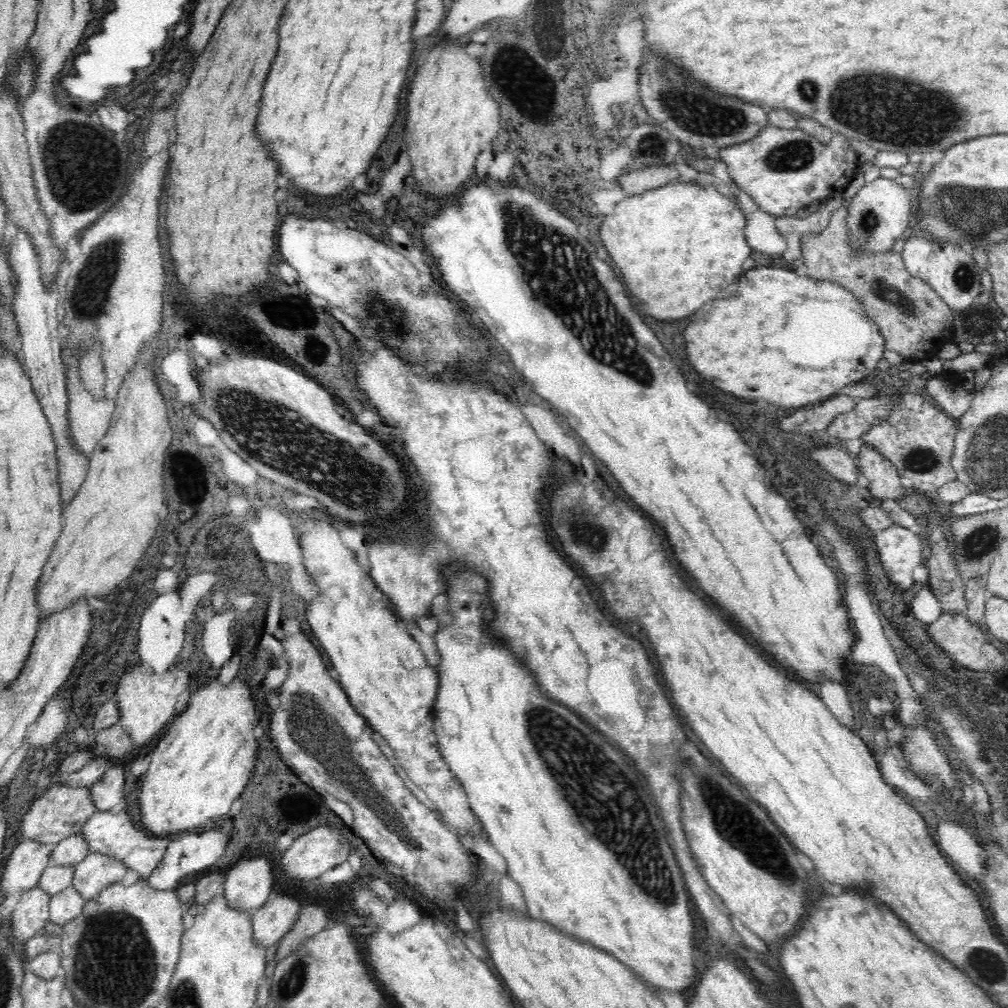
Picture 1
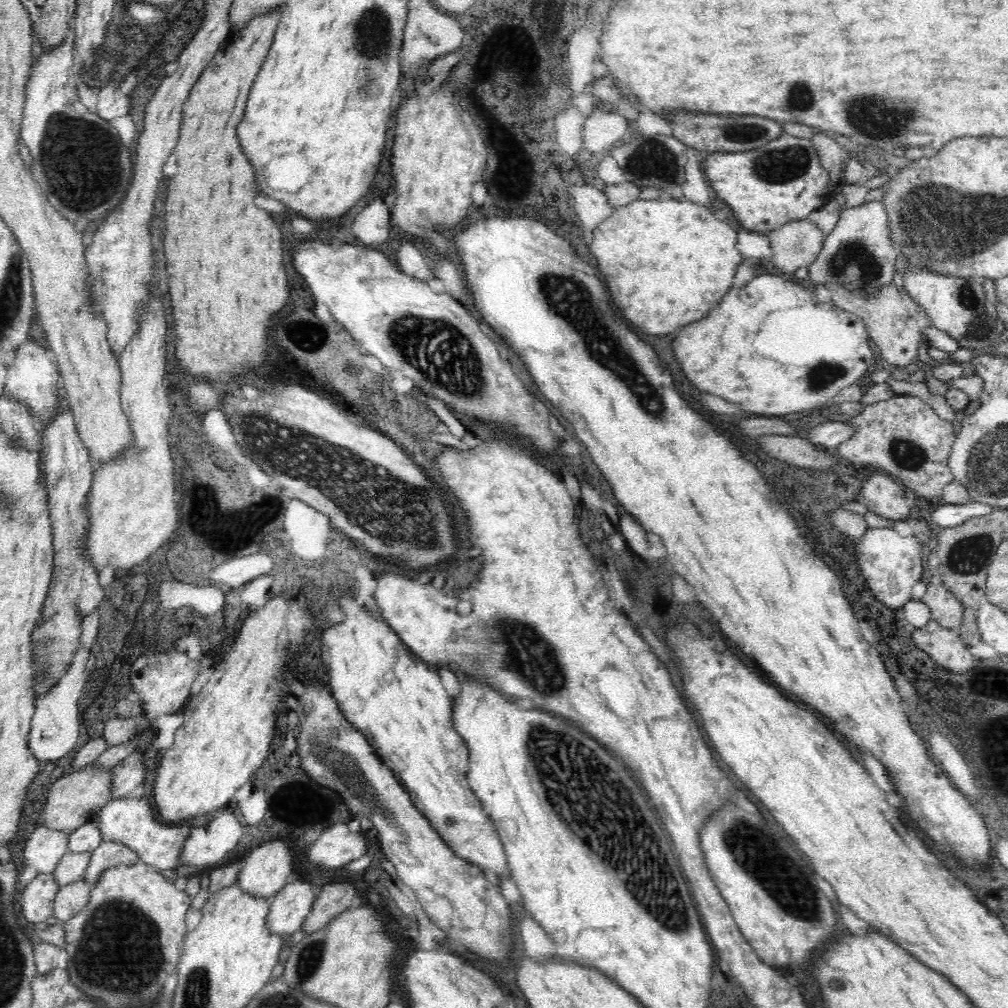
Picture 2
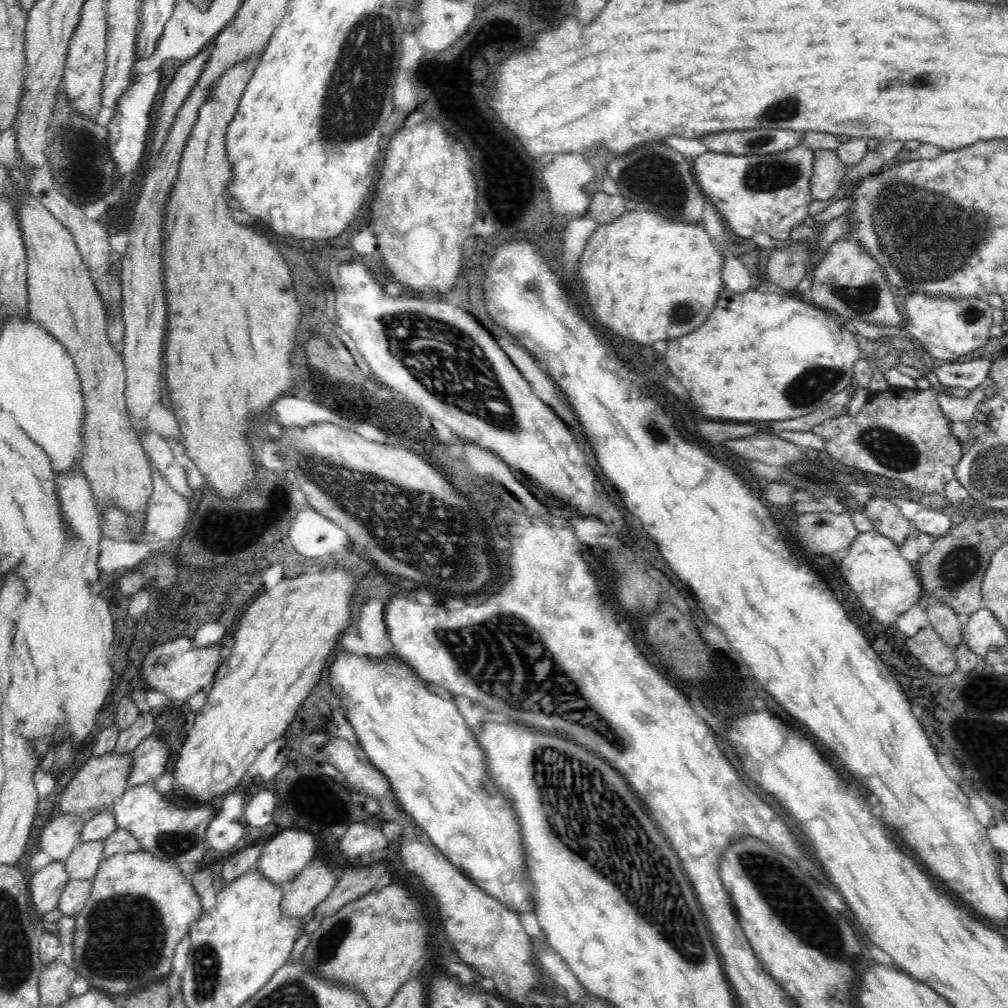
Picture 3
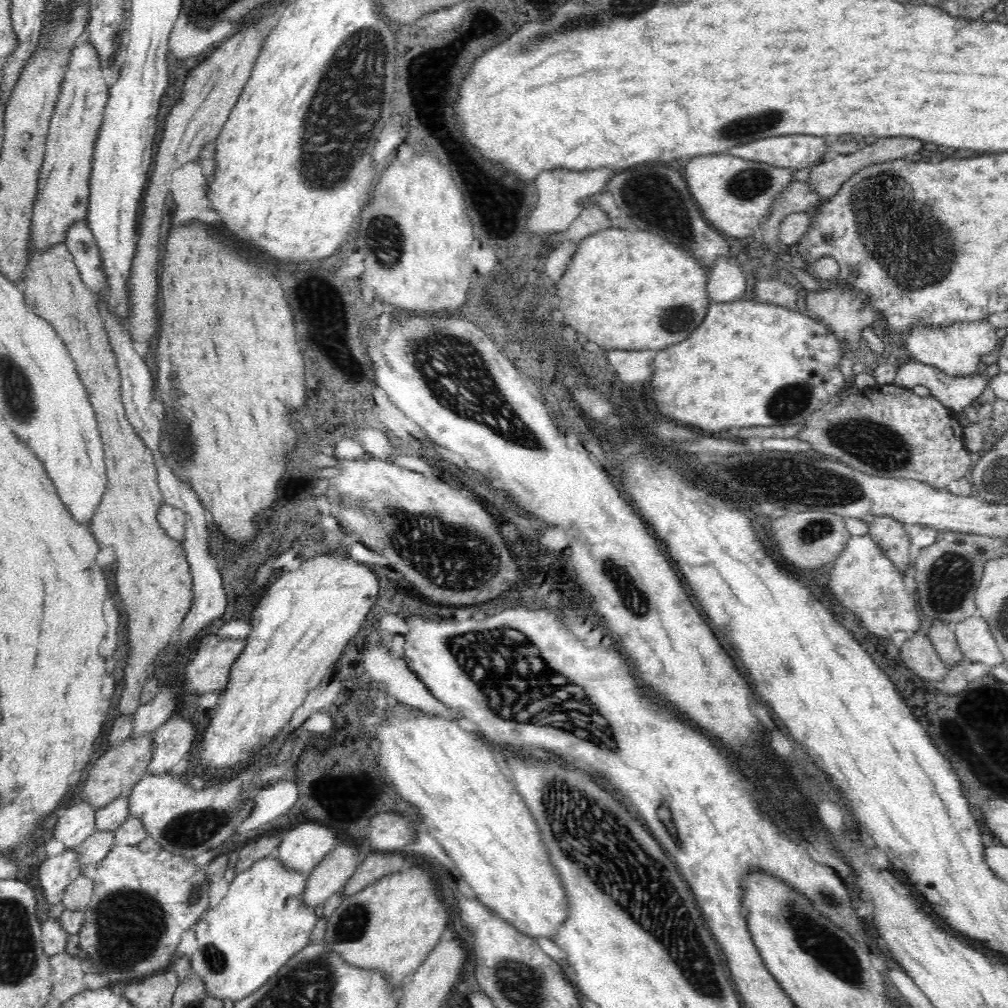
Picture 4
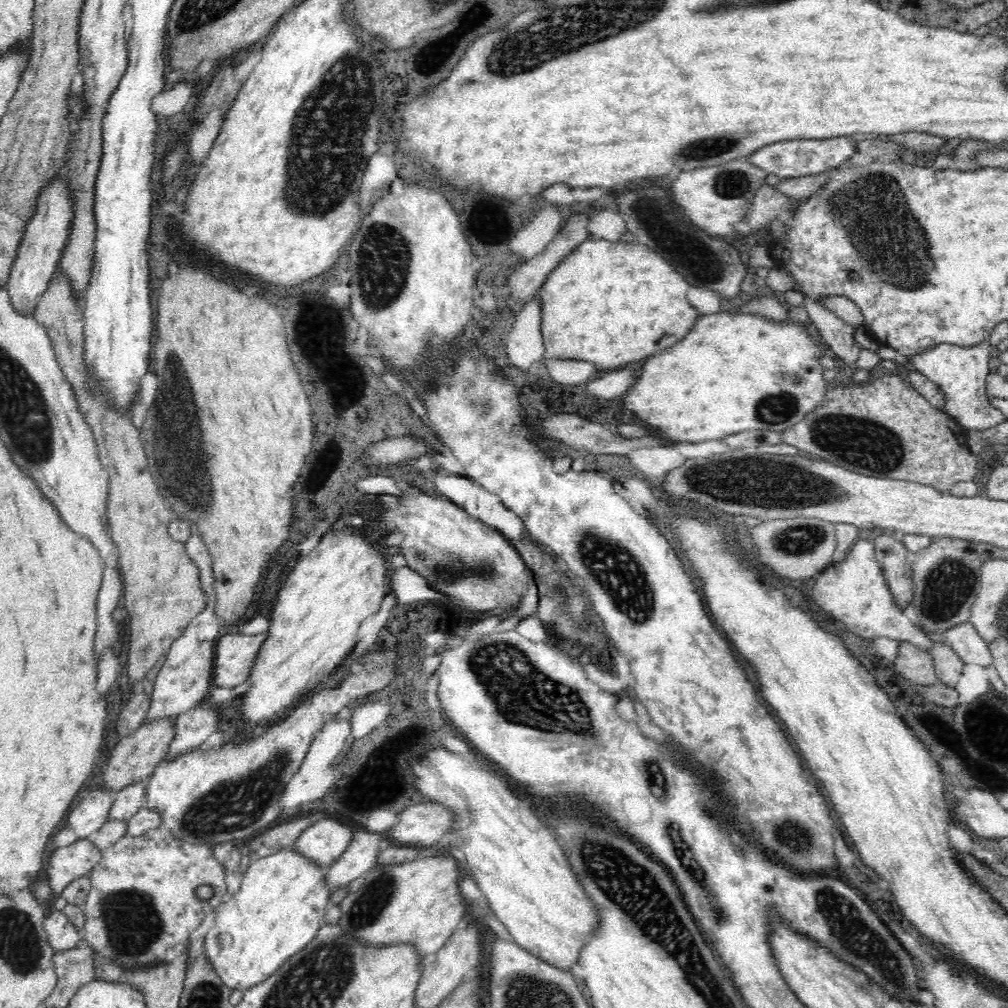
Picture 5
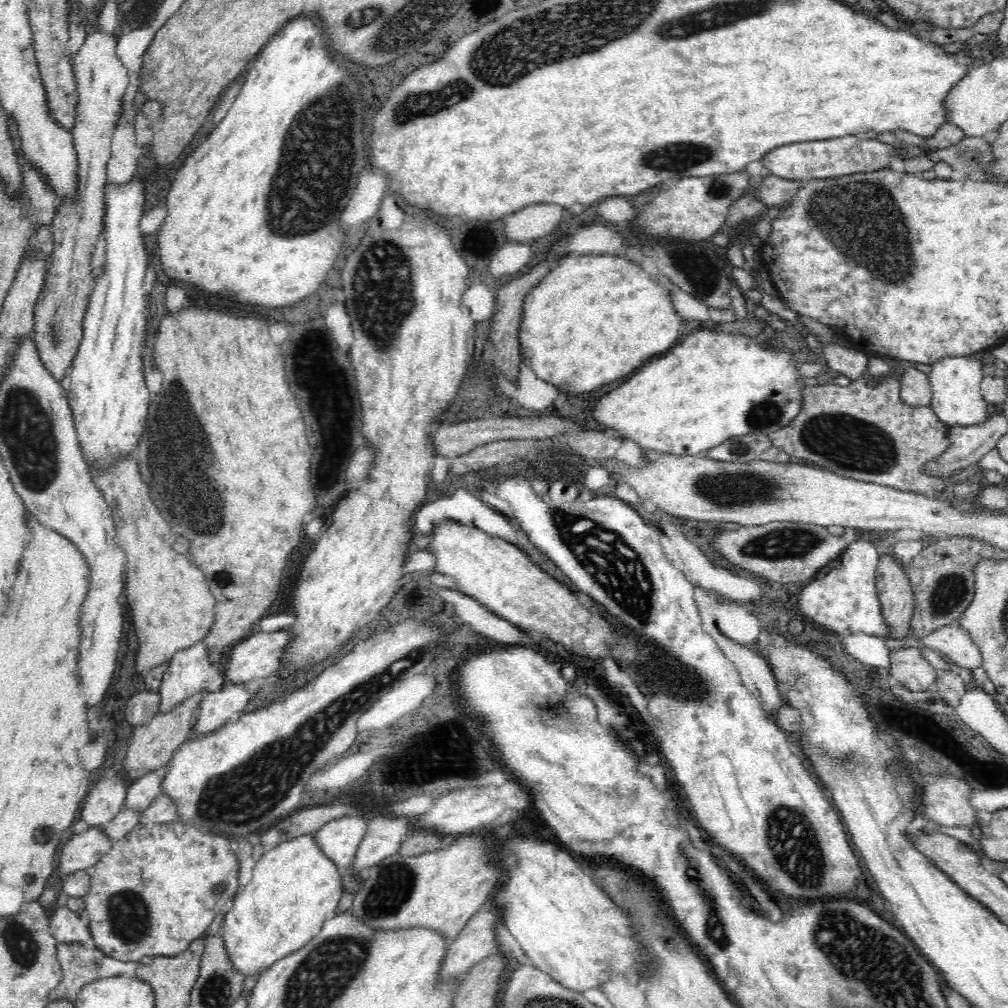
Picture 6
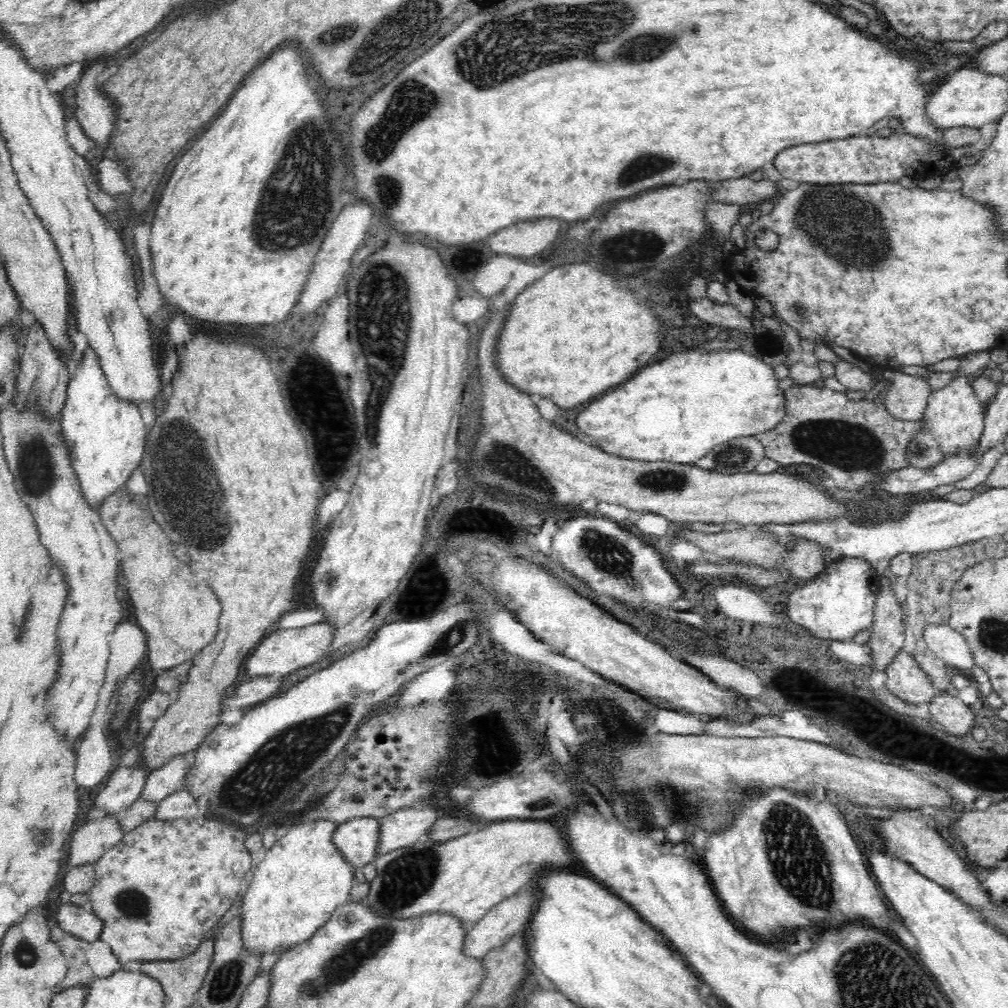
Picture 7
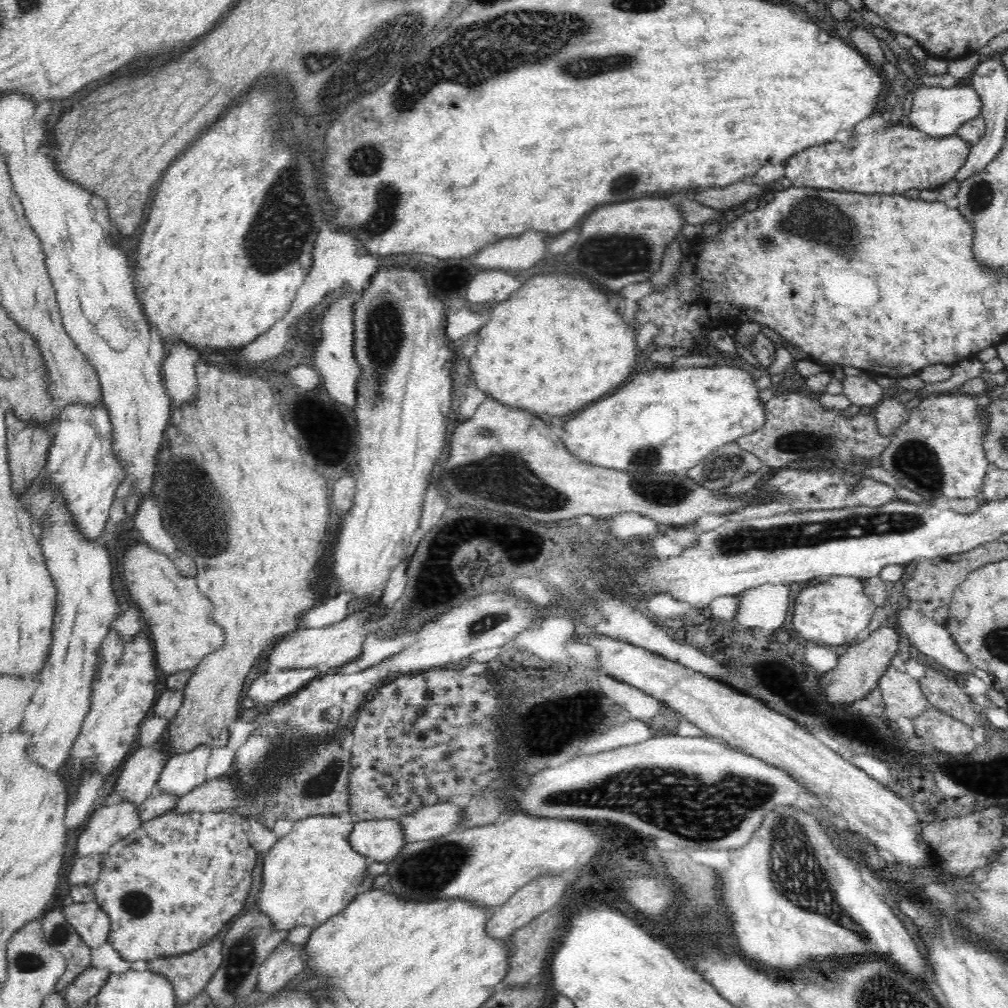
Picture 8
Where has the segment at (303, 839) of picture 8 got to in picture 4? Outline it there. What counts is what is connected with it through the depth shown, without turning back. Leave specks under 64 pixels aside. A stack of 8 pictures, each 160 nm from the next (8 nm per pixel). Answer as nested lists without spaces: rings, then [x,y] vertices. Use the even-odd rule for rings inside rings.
[[[269,856],[262,860],[257,860],[250,868],[243,870],[241,873],[237,873],[232,882],[229,884],[228,892],[218,903],[218,906],[204,912],[201,920],[193,927],[198,941],[198,949],[191,956],[191,967],[193,974],[201,976],[201,981],[204,983],[207,993],[210,996],[219,998],[220,1000],[230,998],[230,1000],[233,1000],[234,1003],[237,1003],[239,1000],[242,1000],[242,998],[250,996],[251,992],[256,992],[256,990],[258,990],[258,988],[260,988],[263,984],[266,984],[266,981],[271,976],[274,976],[274,974],[276,974],[280,968],[282,968],[294,955],[296,955],[297,952],[300,952],[302,948],[309,944],[310,934],[316,925],[318,917],[316,916],[314,907],[302,904],[301,894],[305,890],[306,881],[307,874],[305,872],[292,871],[283,866],[278,858]]]

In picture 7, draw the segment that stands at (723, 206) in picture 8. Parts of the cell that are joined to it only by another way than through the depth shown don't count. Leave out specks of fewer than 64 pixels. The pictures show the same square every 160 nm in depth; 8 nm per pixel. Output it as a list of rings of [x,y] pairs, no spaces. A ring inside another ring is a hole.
[[[748,176],[716,181],[713,184],[712,200],[724,204],[750,204],[772,198],[778,190],[770,179],[751,180]]]

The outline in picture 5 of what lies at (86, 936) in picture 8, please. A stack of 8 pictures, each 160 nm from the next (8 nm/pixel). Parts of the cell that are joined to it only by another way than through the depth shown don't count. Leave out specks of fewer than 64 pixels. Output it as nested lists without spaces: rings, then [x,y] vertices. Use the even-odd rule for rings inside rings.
[[[52,910],[51,914],[45,918],[43,928],[47,932],[47,940],[50,946],[56,953],[74,948],[80,942],[78,928],[70,923],[63,911]]]

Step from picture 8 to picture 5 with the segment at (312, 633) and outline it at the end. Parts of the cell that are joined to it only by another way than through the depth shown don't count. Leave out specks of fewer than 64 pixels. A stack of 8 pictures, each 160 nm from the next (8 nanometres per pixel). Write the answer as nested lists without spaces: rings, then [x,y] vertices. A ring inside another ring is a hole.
[[[261,632],[246,636],[245,634],[225,634],[216,641],[212,682],[214,687],[232,689],[243,683],[253,668],[253,662],[261,644],[267,639],[268,633]]]

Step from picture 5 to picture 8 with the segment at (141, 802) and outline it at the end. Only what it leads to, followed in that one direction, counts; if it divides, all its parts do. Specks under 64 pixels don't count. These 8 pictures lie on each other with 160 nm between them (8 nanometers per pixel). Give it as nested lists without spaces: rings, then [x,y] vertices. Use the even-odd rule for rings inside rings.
[[[202,744],[188,752],[171,755],[159,772],[155,793],[180,796],[204,783],[210,748]]]

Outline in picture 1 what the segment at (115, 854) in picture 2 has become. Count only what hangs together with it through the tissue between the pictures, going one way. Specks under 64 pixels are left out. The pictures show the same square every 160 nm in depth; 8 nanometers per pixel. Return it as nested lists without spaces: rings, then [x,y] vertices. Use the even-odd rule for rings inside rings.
[[[88,853],[74,869],[72,885],[84,900],[90,901],[114,882],[121,882],[126,874],[123,862],[100,853]]]

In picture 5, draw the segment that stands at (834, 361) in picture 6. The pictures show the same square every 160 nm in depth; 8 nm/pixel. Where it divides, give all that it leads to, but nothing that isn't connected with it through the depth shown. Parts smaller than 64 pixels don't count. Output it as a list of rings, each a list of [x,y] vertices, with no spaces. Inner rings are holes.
[[[808,295],[804,297],[803,304],[808,311],[810,323],[818,328],[822,343],[830,347],[830,351],[832,350],[843,366],[856,362],[860,357],[861,347],[854,340],[854,326],[846,324],[842,318],[838,318],[834,312],[810,299]]]

